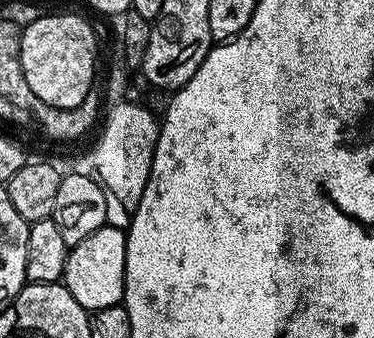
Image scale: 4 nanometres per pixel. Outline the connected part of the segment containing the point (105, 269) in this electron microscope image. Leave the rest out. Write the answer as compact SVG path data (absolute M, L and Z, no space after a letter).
M106 223L93 230L89 238L70 245L63 271L62 284L77 298L82 308L94 314L114 304L123 303L123 283L125 282L125 250L127 234L124 229Z

